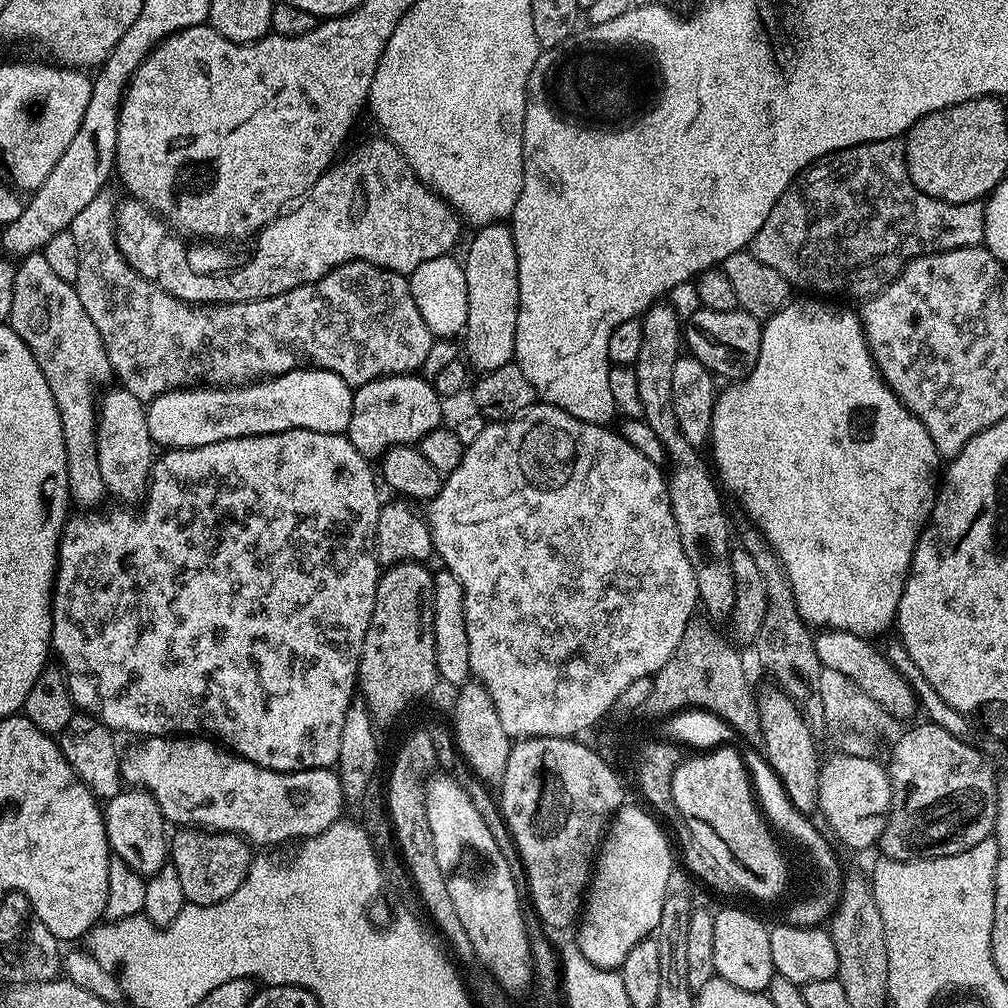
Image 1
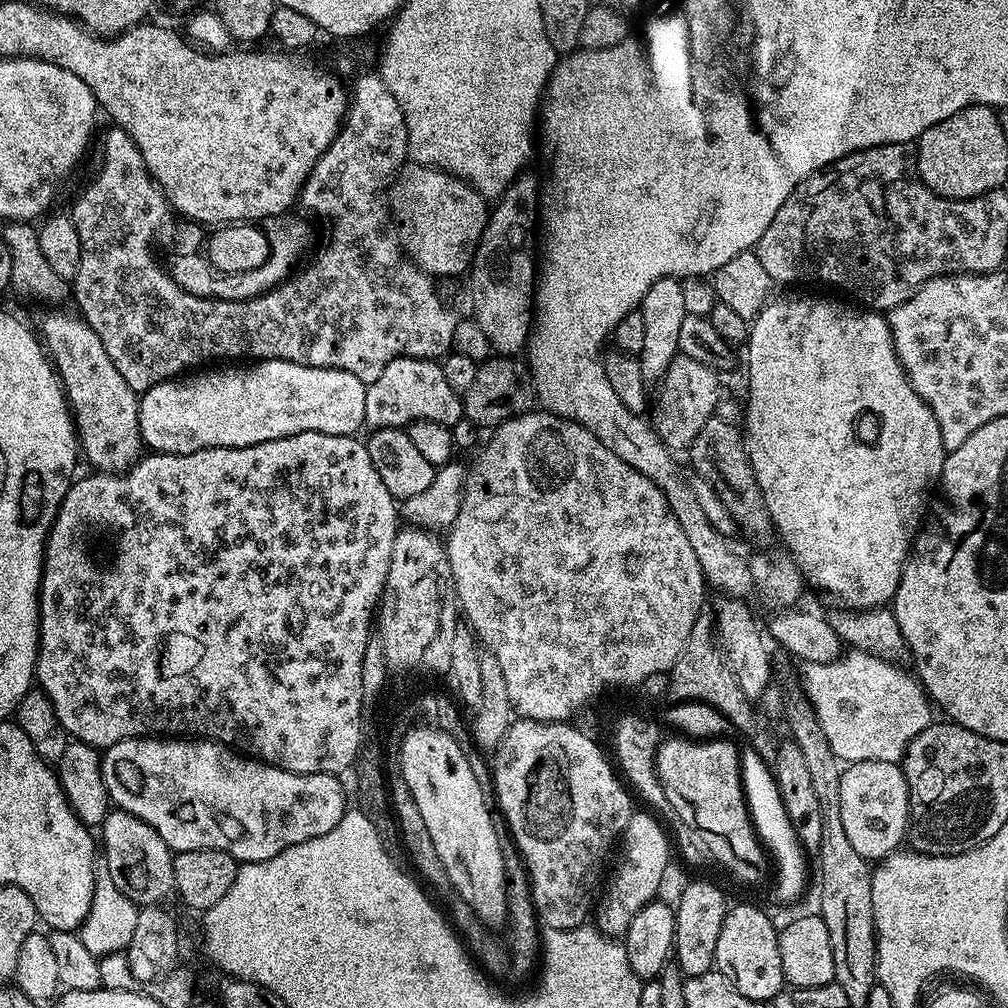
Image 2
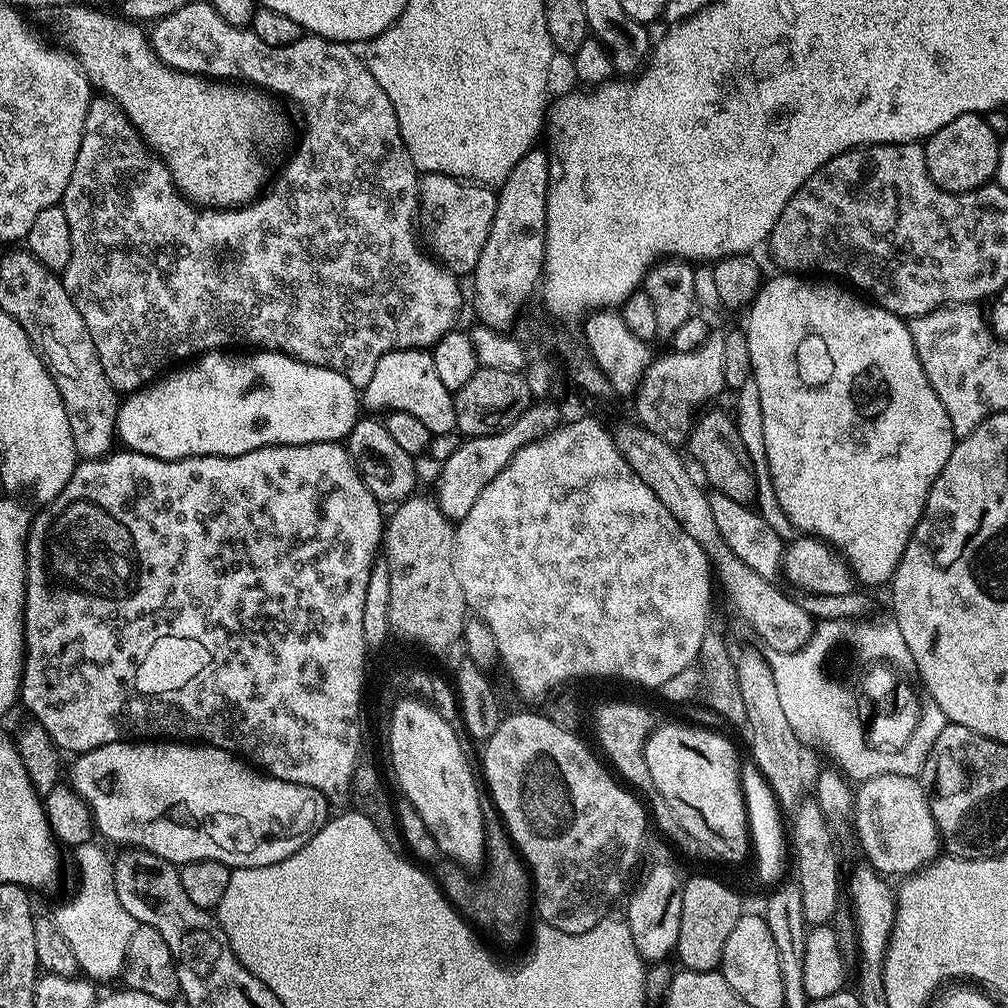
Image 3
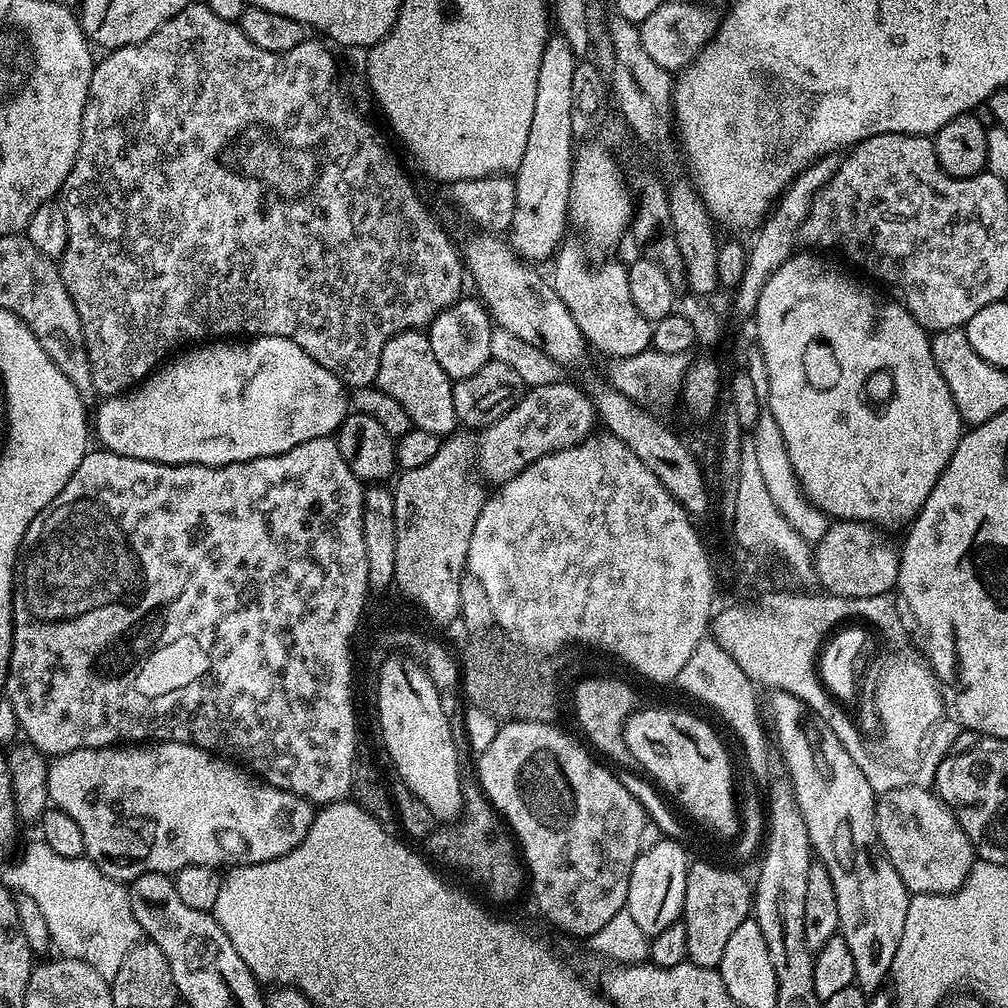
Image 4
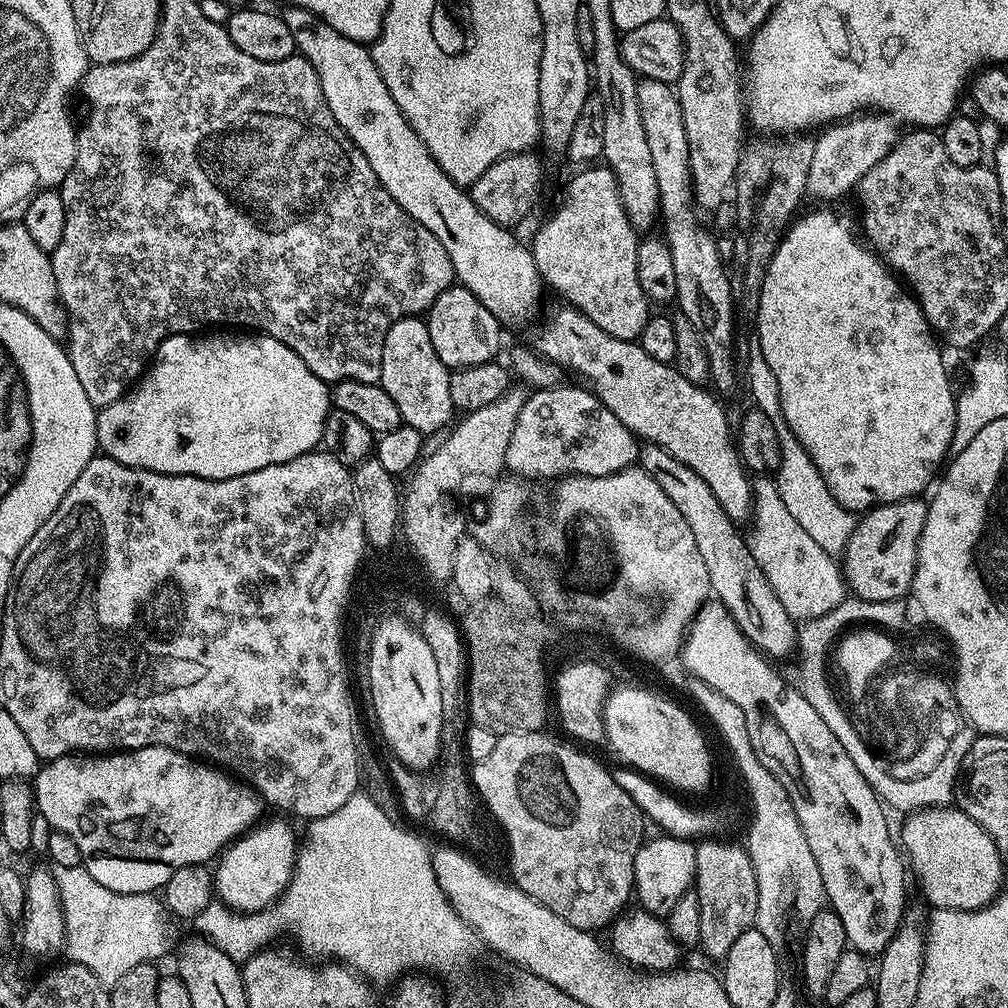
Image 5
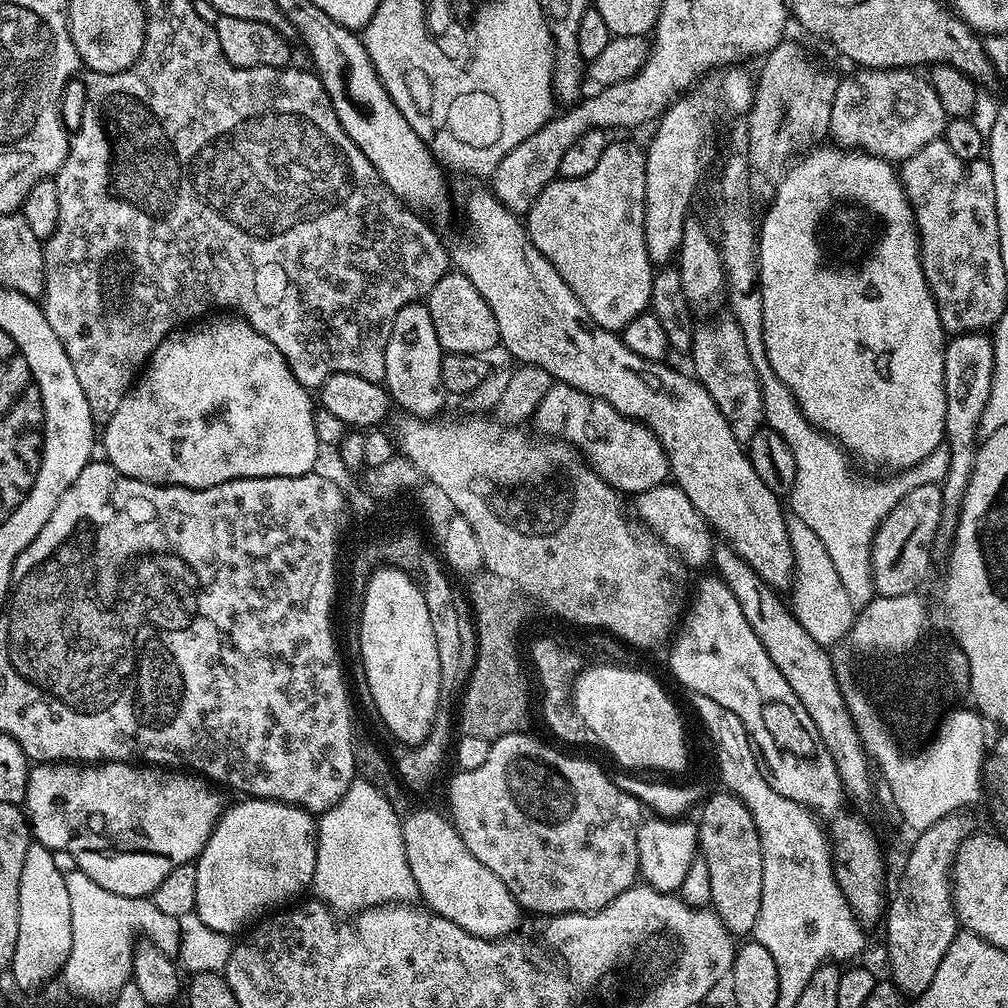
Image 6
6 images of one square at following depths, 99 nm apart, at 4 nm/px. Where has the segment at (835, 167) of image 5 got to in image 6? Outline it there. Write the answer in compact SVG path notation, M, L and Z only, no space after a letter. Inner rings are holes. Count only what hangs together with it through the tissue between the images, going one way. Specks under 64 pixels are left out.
M866 68L856 70L853 76L844 76L834 97L833 113L830 114L830 136L839 147L845 150L868 152L871 156L880 156L889 162L903 162L915 152L922 150L930 142L941 139L948 115L938 102L932 85L923 75L915 76L915 71L906 68Z

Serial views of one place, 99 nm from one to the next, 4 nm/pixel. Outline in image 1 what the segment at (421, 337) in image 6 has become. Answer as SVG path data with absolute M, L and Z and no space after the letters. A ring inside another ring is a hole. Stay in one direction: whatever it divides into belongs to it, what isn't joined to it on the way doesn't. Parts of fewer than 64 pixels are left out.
M420 374L380 376L359 385L352 394L352 417L348 423L348 441L358 454L379 458L399 444L419 445L430 430L441 427L444 416L442 398L436 393L435 383Z

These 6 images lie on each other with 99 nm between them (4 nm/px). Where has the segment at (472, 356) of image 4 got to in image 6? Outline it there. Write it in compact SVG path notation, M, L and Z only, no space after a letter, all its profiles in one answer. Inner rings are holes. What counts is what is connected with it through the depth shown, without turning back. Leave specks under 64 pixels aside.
M448 271L436 283L434 290L430 290L426 303L434 322L434 334L438 334L438 342L445 352L479 356L491 353L491 348L500 344L498 322L494 322L494 314L490 306L486 306L486 298L478 294L474 282L461 272Z

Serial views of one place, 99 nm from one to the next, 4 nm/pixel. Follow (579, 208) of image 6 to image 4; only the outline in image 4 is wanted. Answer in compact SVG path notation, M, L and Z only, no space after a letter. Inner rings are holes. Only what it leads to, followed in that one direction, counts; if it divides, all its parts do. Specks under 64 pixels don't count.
M561 243L554 253L550 283L558 298L566 302L566 310L570 310L574 322L578 322L578 330L582 330L584 339L605 358L626 359L649 351L653 321L642 318L638 306L634 306L634 298L630 298L627 267L616 260L591 264L578 245L568 243Z

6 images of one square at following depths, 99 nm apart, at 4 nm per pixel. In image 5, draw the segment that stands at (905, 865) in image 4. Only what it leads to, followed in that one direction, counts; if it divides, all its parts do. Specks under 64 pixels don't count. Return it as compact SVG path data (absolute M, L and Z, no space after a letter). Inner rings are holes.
M924 806L898 828L898 840L907 863L916 871L920 888L933 909L949 908L963 912L977 912L995 900L1004 880L1005 861L998 854L998 846L962 810L948 806Z

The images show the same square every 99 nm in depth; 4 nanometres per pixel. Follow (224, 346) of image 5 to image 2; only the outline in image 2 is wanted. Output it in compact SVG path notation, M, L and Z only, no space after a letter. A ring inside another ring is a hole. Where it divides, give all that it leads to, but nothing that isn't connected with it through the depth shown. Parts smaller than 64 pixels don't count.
M261 360L259 362L253 363L251 366L220 366L217 372L204 372L201 371L199 374L201 376L196 376L192 381L184 380L188 378L173 378L170 380L163 380L160 384L155 384L153 388L147 388L144 393L139 397L140 409L138 410L138 422L140 423L140 438L145 445L148 444L153 453L159 454L162 452L169 452L177 456L178 454L190 454L191 452L197 452L203 448L241 448L242 446L250 446L251 444L256 444L262 438L262 432L260 432L260 416L265 416L268 420L277 420L281 424L281 428L278 428L279 435L282 436L293 436L294 434L302 434L303 432L321 432L322 434L338 434L339 436L356 436L359 433L359 428L363 429L365 427L364 422L364 410L366 404L366 396L364 394L365 385L358 378L354 378L354 374L346 374L342 370L334 370L333 368L311 368L310 366L302 366L301 364L295 364L294 362L286 362L285 360Z

